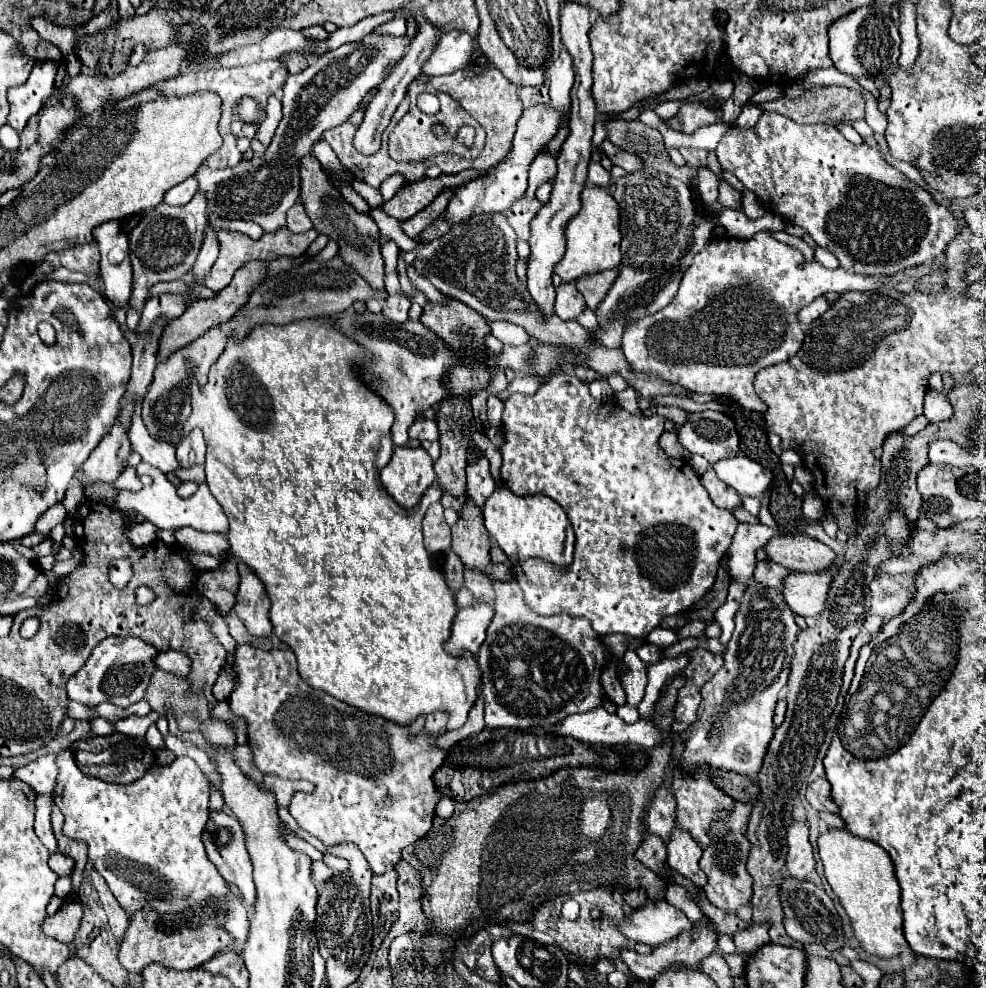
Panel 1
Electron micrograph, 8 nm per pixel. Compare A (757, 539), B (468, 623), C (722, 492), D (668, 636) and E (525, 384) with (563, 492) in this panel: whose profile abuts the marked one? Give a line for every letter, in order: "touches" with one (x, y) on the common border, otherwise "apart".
A: touches (732, 539)
B: apart
C: touches (711, 498)
D: touches (651, 630)
E: touches (531, 394)

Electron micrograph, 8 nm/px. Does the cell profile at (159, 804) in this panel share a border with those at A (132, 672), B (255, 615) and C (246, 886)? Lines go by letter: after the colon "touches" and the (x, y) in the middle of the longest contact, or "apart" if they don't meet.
A: apart
B: apart
C: touches (205, 851)

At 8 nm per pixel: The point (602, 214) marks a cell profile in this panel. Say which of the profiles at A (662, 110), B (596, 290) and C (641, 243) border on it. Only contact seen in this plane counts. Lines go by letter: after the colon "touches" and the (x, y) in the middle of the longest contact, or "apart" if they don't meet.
A: apart
B: touches (596, 273)
C: touches (619, 225)

